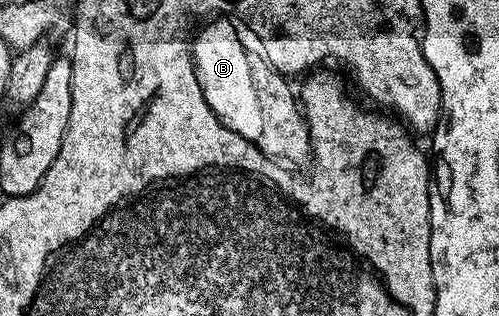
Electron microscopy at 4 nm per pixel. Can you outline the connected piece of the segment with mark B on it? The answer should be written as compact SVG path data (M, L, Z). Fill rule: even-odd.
M217 17L204 25L207 26L191 43L202 95L226 128L232 129L246 140L258 142L262 130L262 114L253 88L250 54L247 55L235 29L236 24L230 18Z

